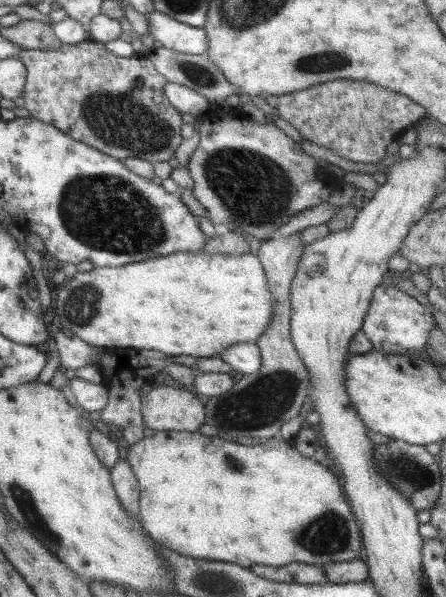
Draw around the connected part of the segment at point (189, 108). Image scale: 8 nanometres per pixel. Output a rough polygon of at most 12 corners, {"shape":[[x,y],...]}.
{"shape":[[166,82],[164,94],[179,112],[200,117],[213,109],[204,95]]}

